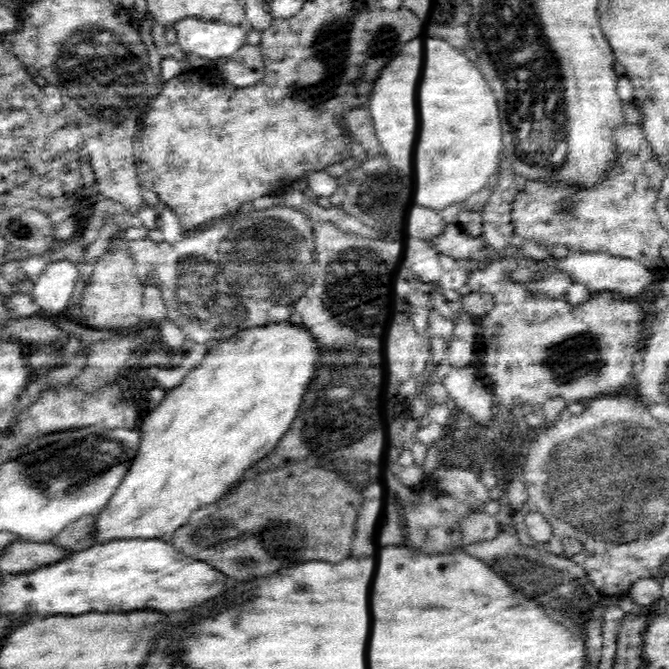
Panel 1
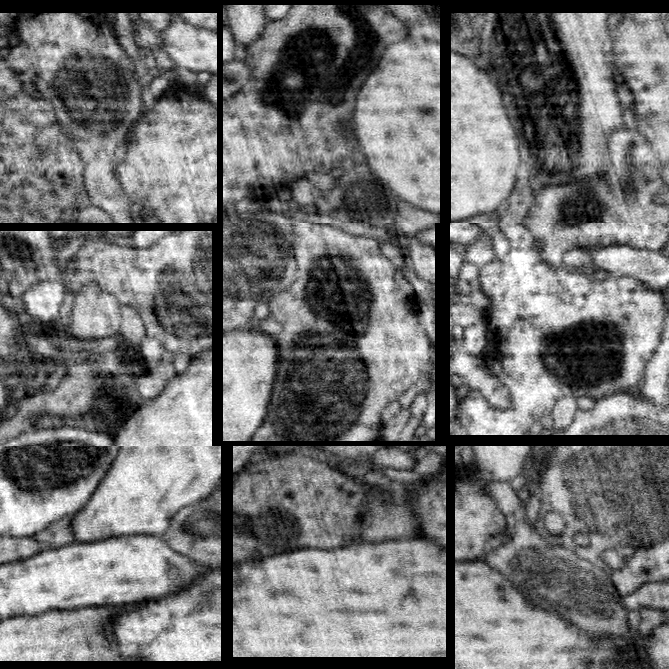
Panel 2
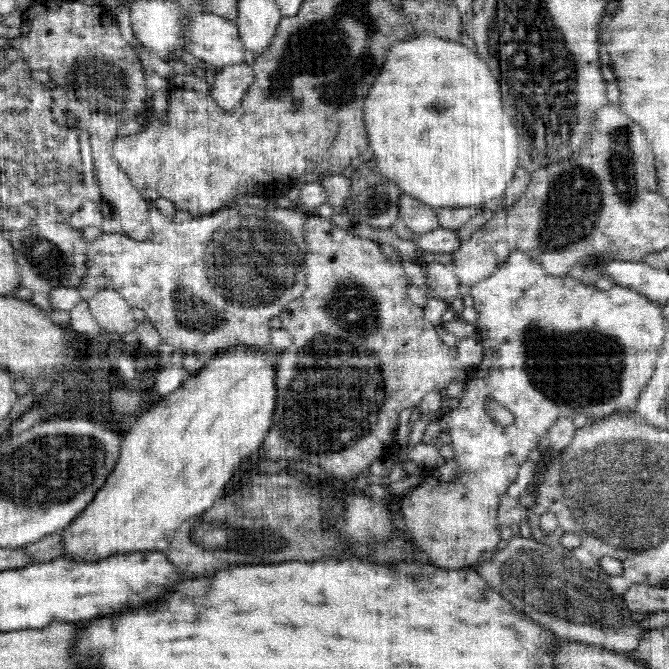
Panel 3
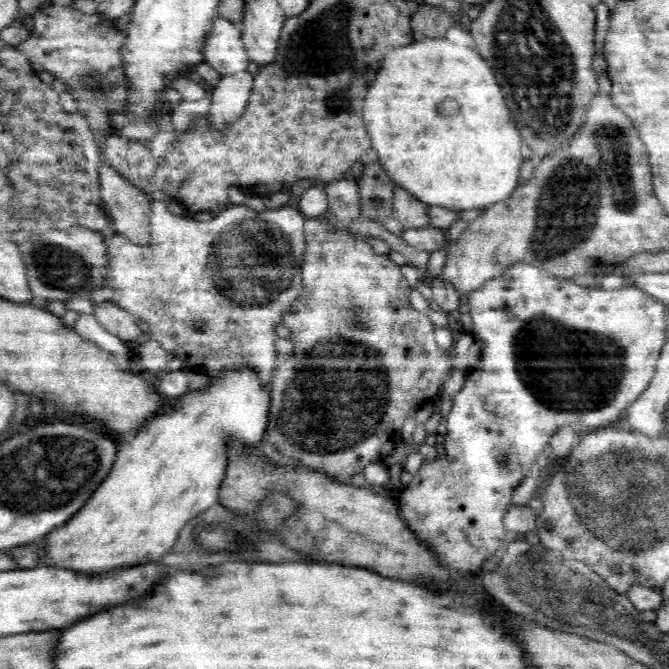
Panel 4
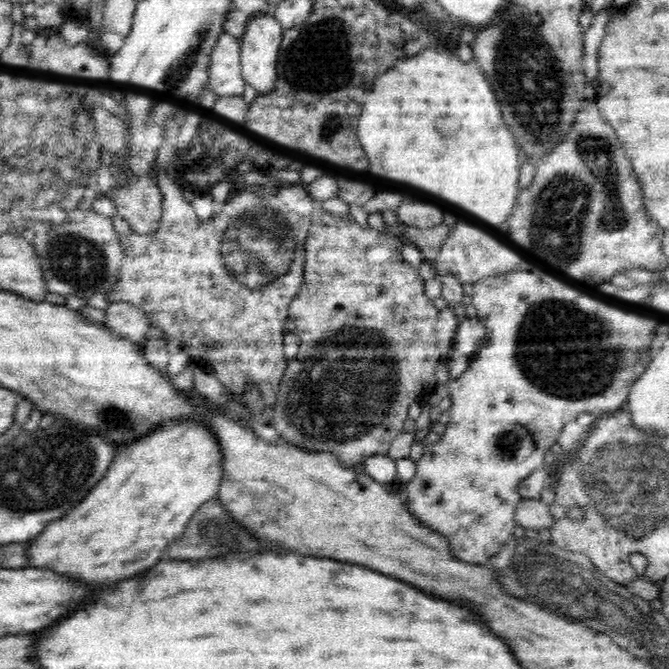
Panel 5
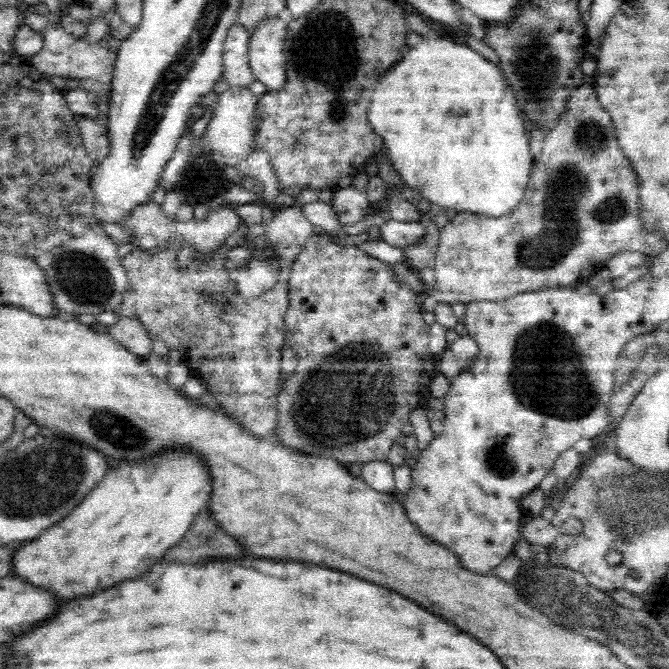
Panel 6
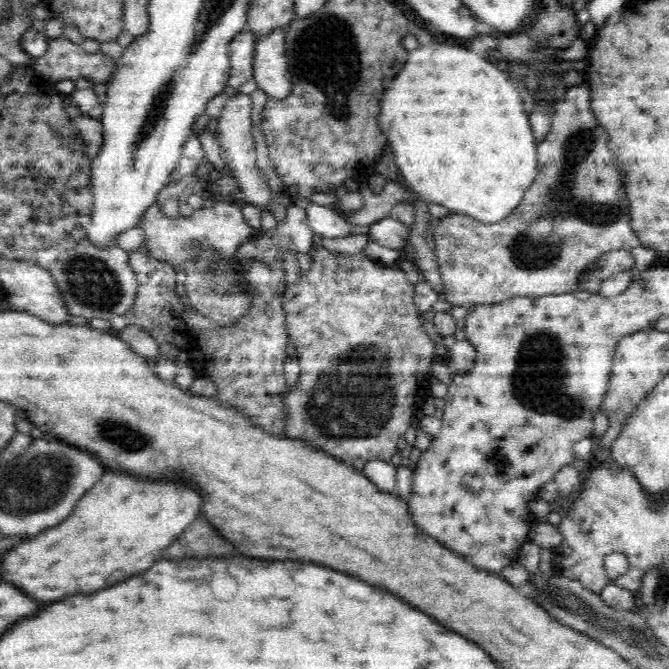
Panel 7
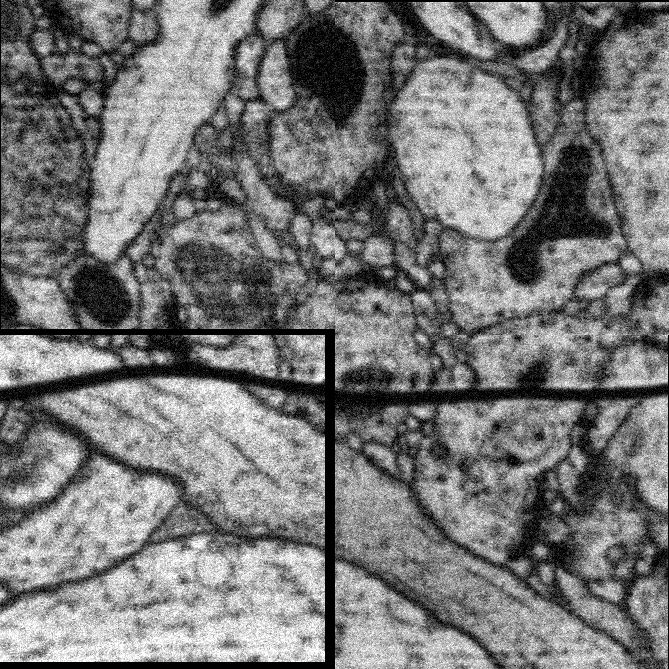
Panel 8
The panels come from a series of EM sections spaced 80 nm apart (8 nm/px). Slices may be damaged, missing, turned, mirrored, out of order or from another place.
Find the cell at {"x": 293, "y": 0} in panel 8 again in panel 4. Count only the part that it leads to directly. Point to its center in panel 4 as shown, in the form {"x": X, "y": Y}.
{"x": 231, "y": 5}

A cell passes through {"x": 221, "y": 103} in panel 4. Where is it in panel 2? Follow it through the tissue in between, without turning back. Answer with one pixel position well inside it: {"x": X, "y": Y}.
{"x": 227, "y": 79}

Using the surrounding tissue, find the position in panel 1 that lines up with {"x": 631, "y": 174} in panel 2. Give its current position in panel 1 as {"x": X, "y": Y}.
{"x": 619, "y": 160}

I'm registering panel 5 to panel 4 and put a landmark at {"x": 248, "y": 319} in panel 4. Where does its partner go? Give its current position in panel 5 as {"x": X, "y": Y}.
{"x": 253, "y": 305}

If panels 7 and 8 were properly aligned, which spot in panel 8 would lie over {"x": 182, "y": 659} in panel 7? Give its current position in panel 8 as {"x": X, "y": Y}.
{"x": 172, "y": 643}

